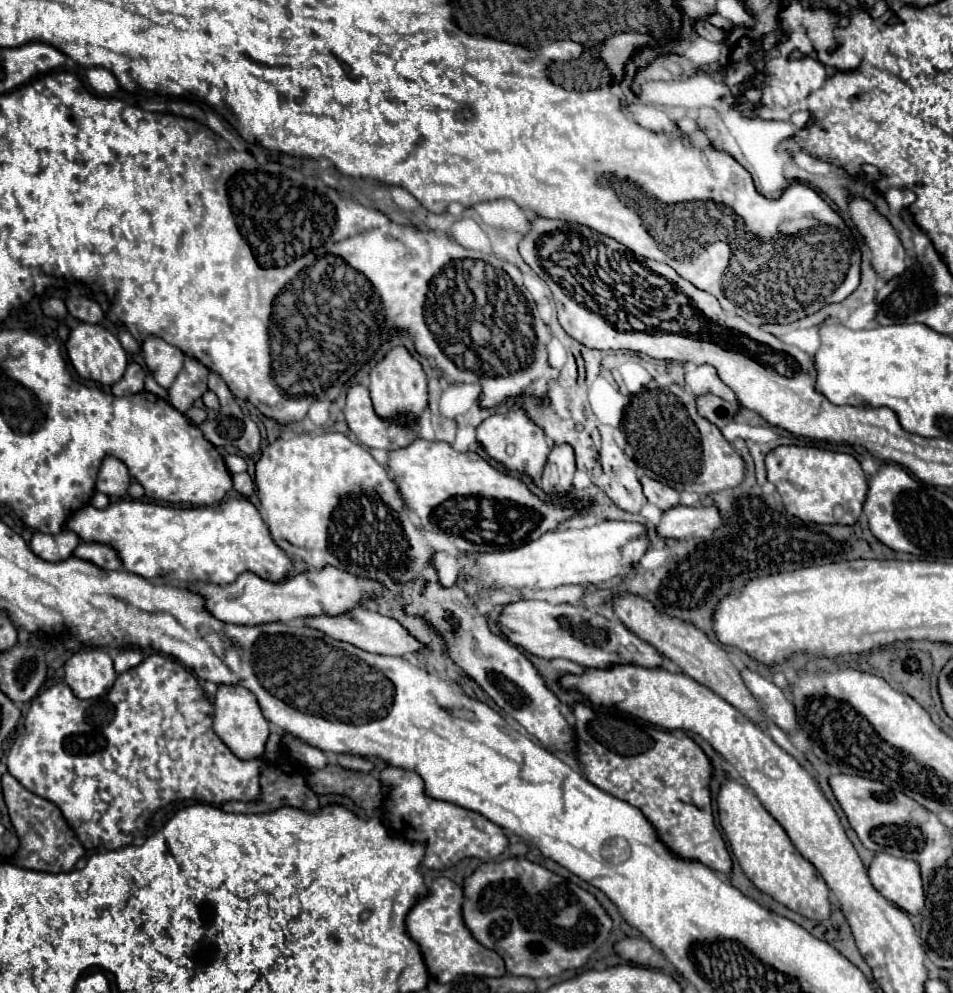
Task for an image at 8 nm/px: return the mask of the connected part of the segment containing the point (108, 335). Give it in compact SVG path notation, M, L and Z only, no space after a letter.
M79 323L71 333L69 333L69 339L67 339L67 355L73 363L73 367L77 369L77 373L83 377L83 379L91 379L91 381L97 381L101 385L113 385L117 383L125 369L127 369L127 353L125 349L121 347L119 339L109 331L105 329L103 325L91 325L91 323Z

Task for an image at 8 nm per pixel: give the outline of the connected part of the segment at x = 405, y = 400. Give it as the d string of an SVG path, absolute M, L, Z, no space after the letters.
M393 347L389 349L381 361L375 363L371 369L371 399L373 407L379 415L405 415L405 419L421 417L423 409L427 407L427 375L421 363L409 353L407 347Z

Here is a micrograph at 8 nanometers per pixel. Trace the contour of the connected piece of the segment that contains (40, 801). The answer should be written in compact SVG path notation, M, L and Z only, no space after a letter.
M9 773L3 775L1 785L3 785L3 795L5 795L11 823L19 837L19 851L13 855L13 863L19 867L25 867L25 869L47 871L47 873L71 871L75 867L77 859L81 859L85 855L85 849L83 849L81 841L77 839L75 831L65 821L59 807L55 803L27 791Z

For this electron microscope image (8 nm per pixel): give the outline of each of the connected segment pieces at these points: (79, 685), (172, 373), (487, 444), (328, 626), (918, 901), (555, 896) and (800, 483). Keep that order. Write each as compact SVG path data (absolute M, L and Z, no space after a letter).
M81 649L65 663L65 681L79 699L95 699L105 695L117 679L111 655L101 649Z
M151 335L143 341L143 359L145 359L145 365L149 367L149 371L153 373L155 381L163 389L169 389L173 385L177 373L181 371L183 351L169 345L161 337Z
M513 405L511 409L507 409L507 413L495 413L495 415L487 417L477 427L477 441L485 447L485 451L495 461L499 461L507 469L527 473L533 481L539 479L539 475L541 475L541 471L547 463L549 445L545 441L545 433L543 433L541 427L537 427L531 421L531 417L519 405Z
M353 607L345 613L339 615L317 615L317 617L305 617L305 625L317 631L323 631L331 639L351 643L355 647L361 647L363 651L369 653L379 653L379 655L405 655L421 649L423 645L409 635L407 629L403 629L395 619L367 611L363 607Z
M877 853L869 865L873 887L907 913L919 913L925 905L919 865L889 853Z
M509 857L501 863L487 861L465 879L463 883L465 903L463 919L471 929L473 937L487 949L497 951L505 959L505 967L511 975L525 977L559 977L567 969L583 967L591 953L595 953L611 935L613 919L601 907L593 893L581 889L569 879L559 877L557 873L531 863L525 857Z
M777 447L767 459L767 479L777 487L785 509L811 523L841 523L853 525L863 509L867 495L867 477L853 455L825 451L817 447Z

